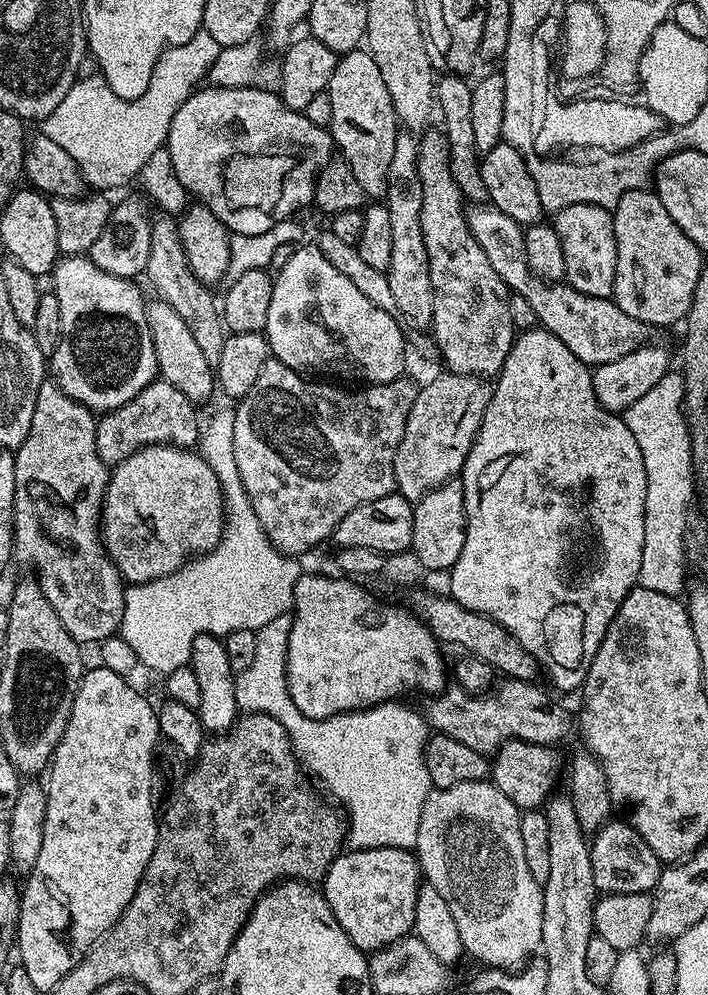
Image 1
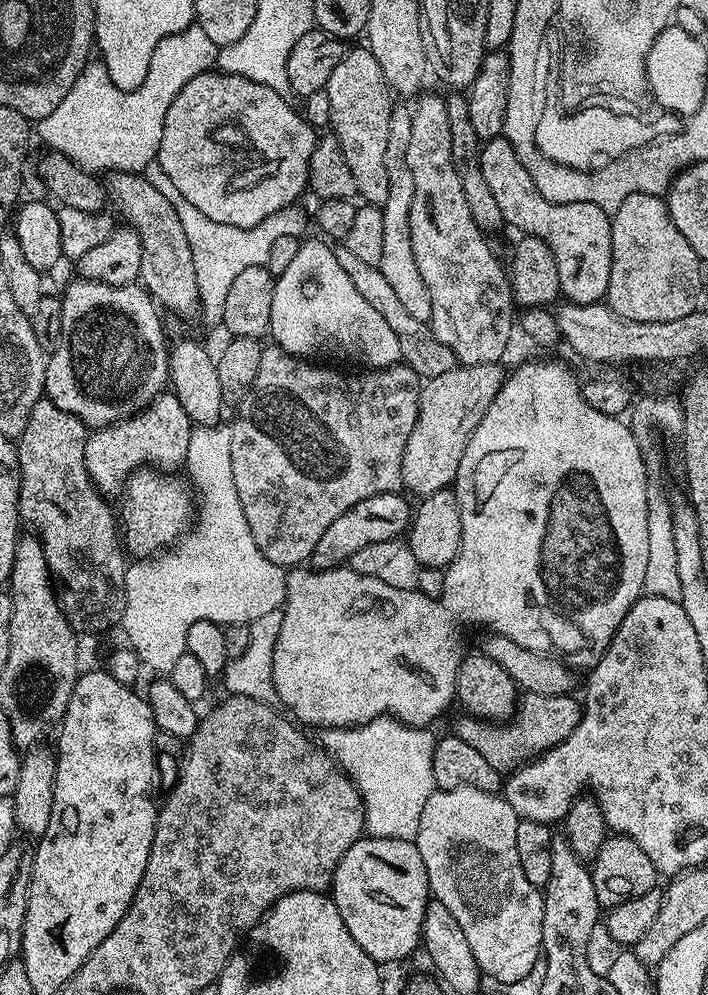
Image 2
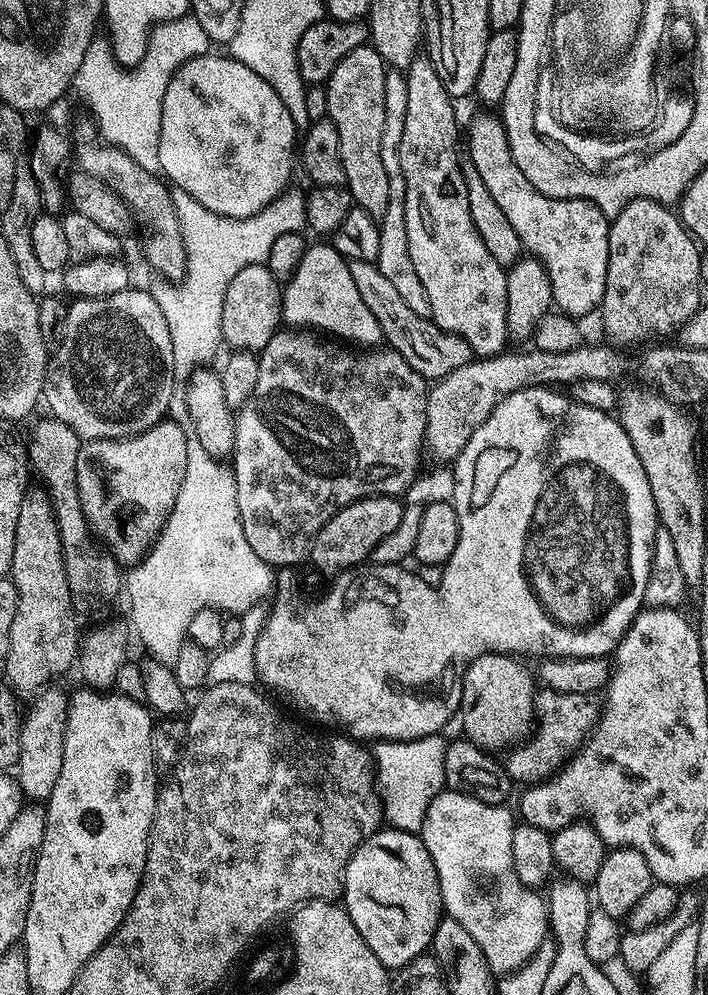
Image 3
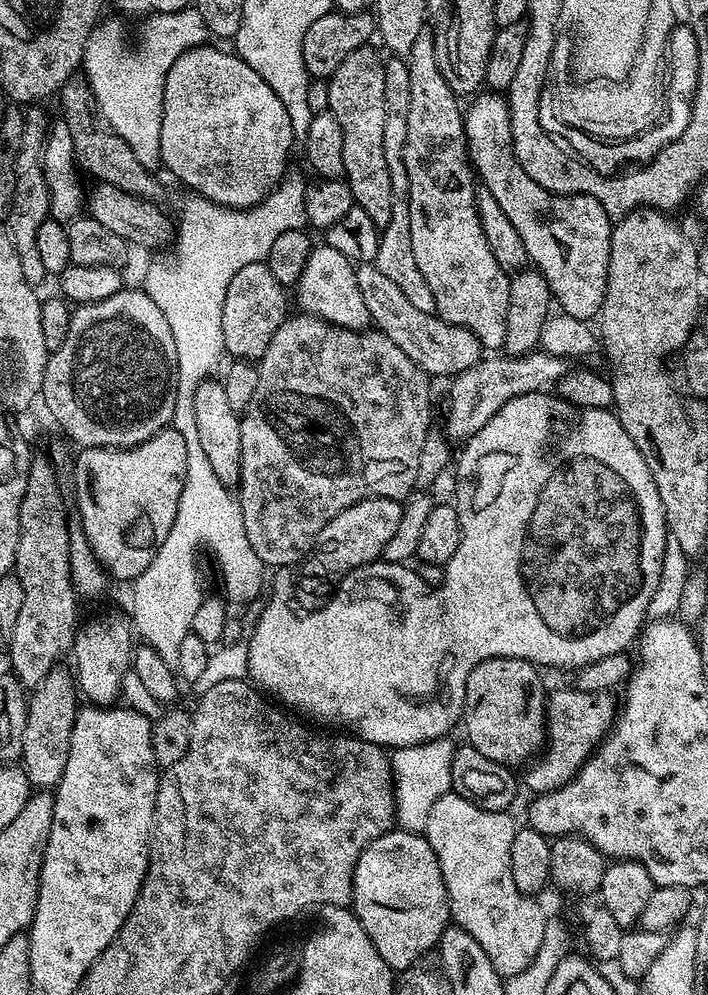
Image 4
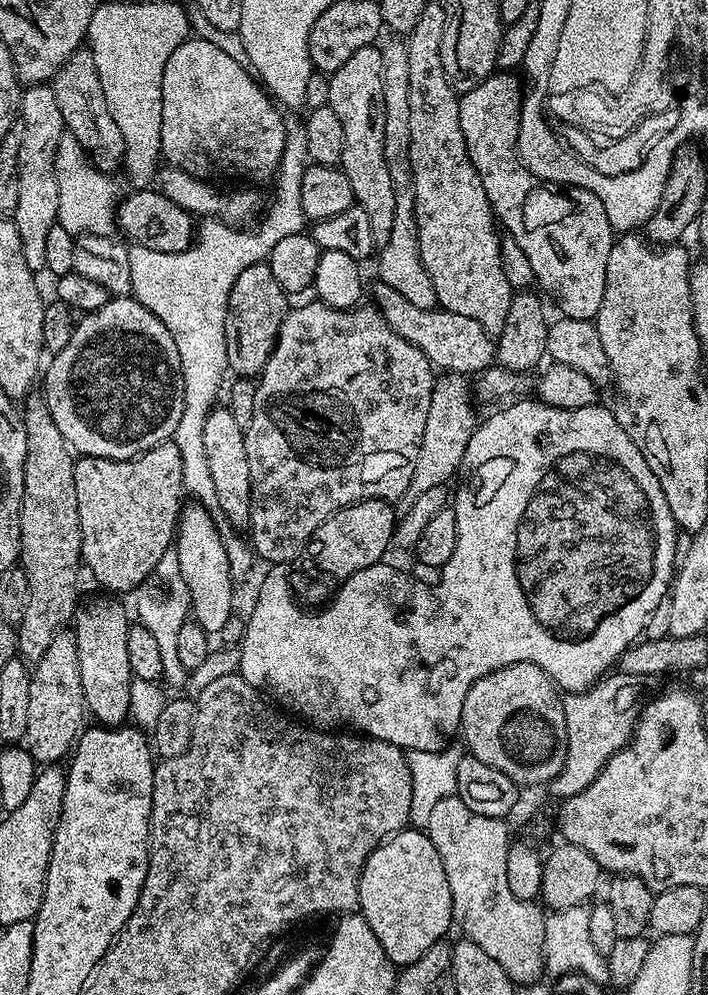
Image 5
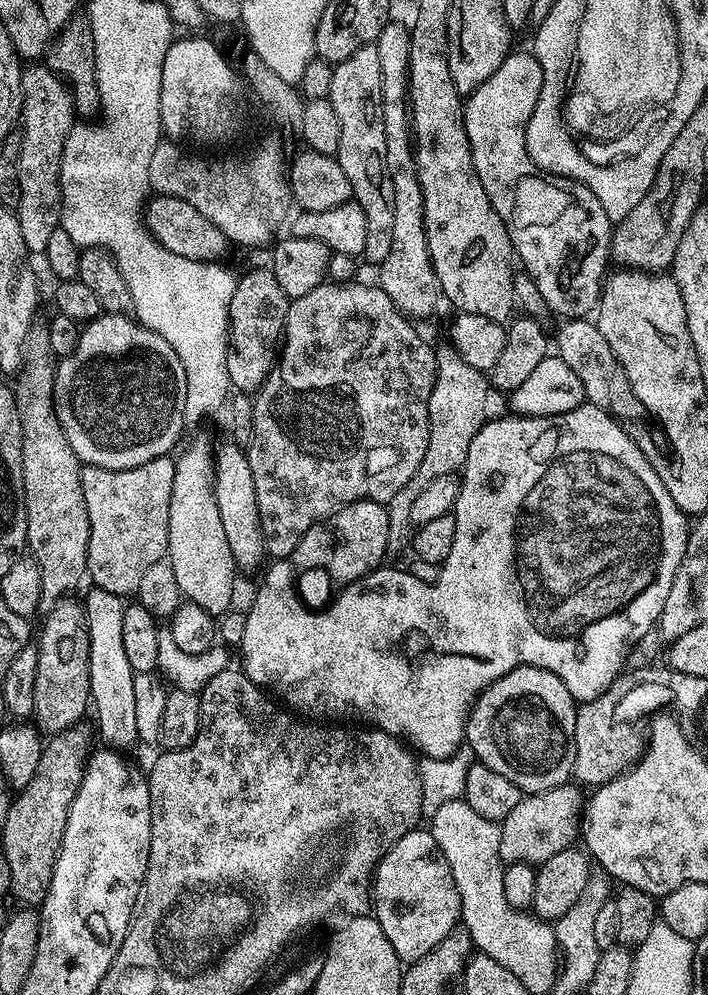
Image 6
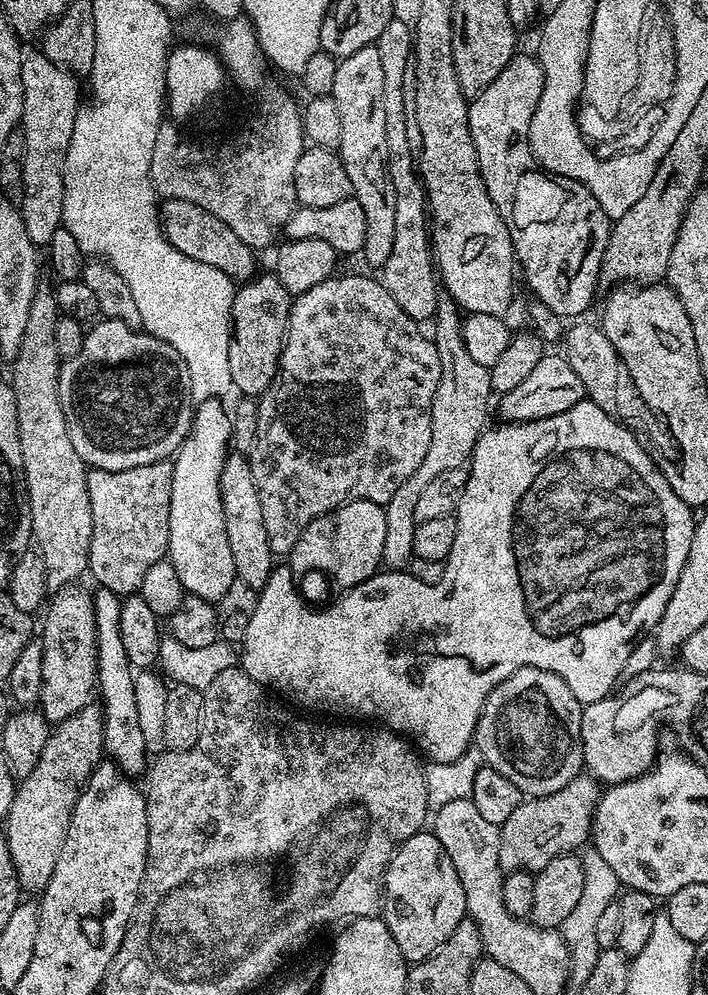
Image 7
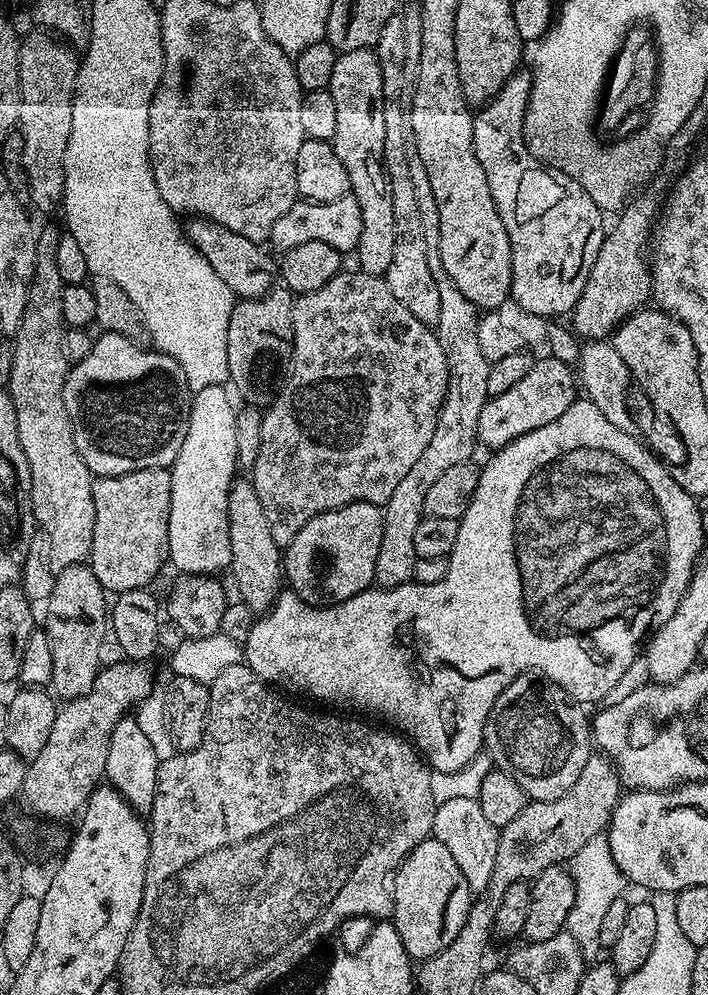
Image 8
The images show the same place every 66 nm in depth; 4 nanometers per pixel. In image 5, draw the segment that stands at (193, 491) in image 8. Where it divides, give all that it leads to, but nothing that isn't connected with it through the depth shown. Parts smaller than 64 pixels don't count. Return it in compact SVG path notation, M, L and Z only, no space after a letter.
M199 502L183 505L174 551L180 559L180 576L186 582L190 597L190 616L207 634L218 634L226 618L234 612L232 606L232 576L234 569L226 554L224 536L216 529L209 509Z

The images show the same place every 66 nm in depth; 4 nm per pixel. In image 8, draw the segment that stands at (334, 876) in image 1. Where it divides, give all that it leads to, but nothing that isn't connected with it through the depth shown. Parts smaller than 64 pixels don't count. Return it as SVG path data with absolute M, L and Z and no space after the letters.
M435 838L423 840L400 864L400 869L396 871L396 877L392 879L392 897L394 906L390 922L398 930L398 938L402 938L402 946L406 946L406 954L416 962L423 962L430 959L434 954L446 950L454 938L458 938L458 930L468 917L468 911L472 908L474 893L472 888L462 878L462 870L458 870L458 862L454 862L454 857L442 842Z

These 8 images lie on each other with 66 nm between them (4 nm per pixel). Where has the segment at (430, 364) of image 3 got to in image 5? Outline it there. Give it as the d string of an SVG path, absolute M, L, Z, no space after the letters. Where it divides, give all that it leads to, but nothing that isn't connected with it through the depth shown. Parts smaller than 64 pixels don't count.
M373 283L372 296L375 307L386 318L386 322L406 342L418 346L422 354L441 373L458 372L461 374L479 374L486 368L493 367L496 358L496 342L493 333L487 332L474 318L466 318L462 314L445 312L436 308L419 308L414 302L406 302L394 286Z

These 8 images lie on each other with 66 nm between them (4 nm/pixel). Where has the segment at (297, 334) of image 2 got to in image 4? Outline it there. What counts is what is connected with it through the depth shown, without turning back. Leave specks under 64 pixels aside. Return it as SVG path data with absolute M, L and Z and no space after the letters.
M326 242L321 243L321 248L320 245L313 247L310 258L306 258L306 270L302 270L302 278L294 286L294 300L300 303L301 313L317 316L328 324L357 330L369 327L366 302L362 302L362 290L358 290L356 265Z

